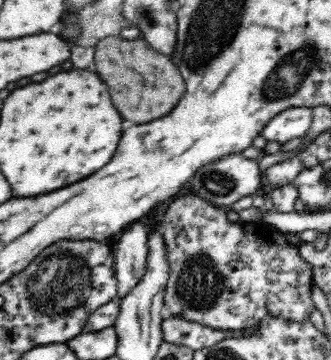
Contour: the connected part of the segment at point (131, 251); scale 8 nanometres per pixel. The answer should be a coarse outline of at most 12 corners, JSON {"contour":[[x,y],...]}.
{"contour":[[140,220],[113,242],[117,296],[144,275],[147,229]]}

